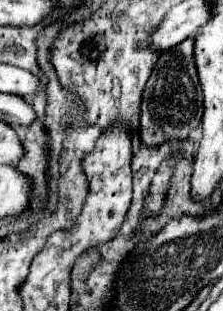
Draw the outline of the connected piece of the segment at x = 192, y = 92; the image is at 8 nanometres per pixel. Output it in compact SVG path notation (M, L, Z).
M185 39L177 47L159 55L151 77L143 91L139 135L145 145L161 145L161 141L185 141L189 133L197 129L203 117L203 101L199 77L193 59L193 39Z

